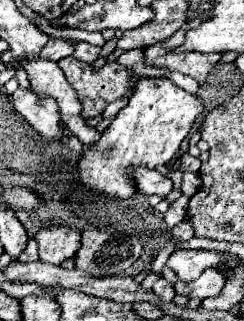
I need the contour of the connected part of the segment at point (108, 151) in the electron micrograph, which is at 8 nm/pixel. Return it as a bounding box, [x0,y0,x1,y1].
[74,78,202,200]

